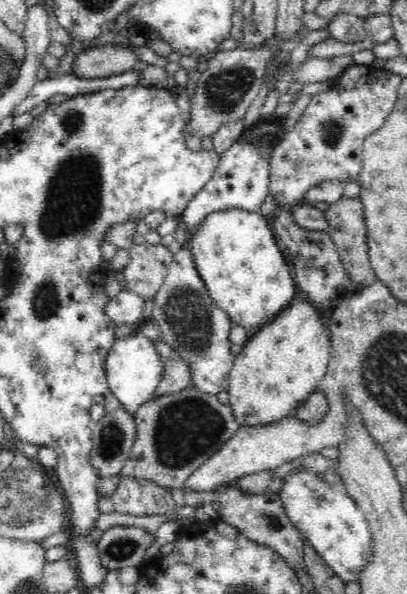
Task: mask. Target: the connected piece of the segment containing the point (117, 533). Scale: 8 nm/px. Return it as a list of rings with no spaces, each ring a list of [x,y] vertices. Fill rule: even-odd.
[[[113,527],[107,529],[98,542],[99,558],[109,570],[140,567],[144,563],[146,551],[155,542],[155,534],[150,535],[139,527]]]

